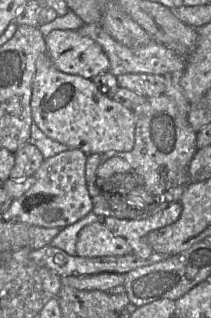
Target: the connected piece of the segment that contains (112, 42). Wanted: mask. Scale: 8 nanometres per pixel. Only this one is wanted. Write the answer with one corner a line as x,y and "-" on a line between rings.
101,24
83,25
77,31
102,47
110,61
108,72
116,77
129,73
165,75
184,71
186,67
186,57
156,41
140,48
128,48
110,36

